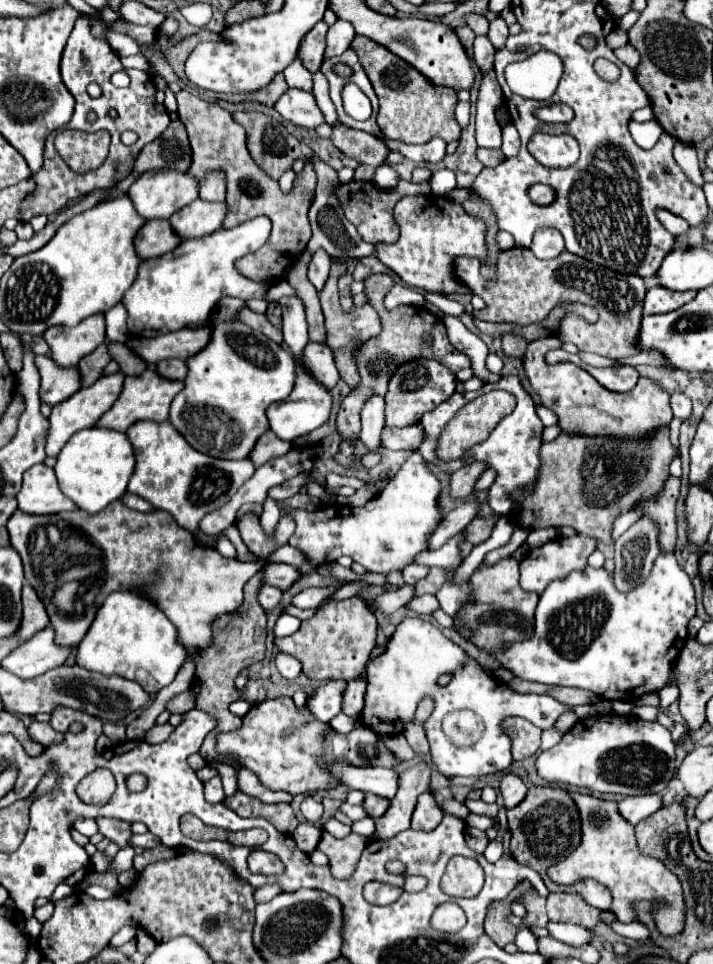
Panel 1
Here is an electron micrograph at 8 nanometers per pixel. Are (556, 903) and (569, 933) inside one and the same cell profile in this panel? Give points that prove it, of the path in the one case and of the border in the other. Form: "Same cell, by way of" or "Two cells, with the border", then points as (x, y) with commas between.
Two cells, with the border (550, 921), (556, 923), (578, 924), (579, 926), (584, 926), (588, 929), (592, 929)

